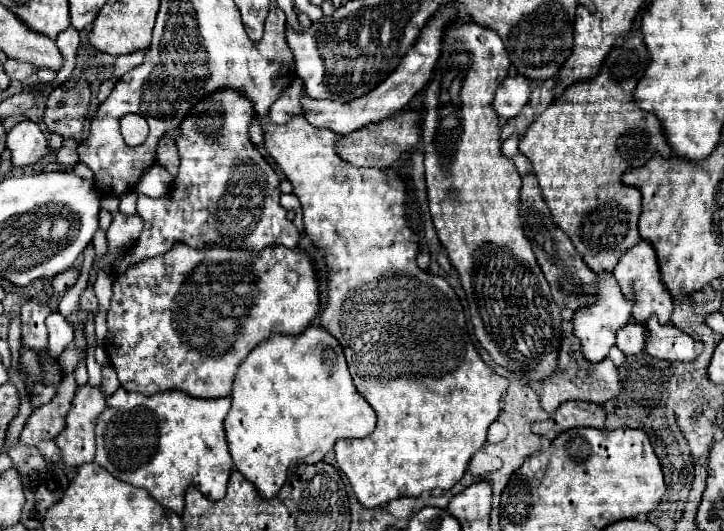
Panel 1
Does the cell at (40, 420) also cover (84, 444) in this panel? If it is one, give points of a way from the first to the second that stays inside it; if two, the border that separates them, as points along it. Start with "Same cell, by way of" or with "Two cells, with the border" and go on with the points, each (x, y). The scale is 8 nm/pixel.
Two cells, with the border (55, 440), (57, 435), (60, 435), (61, 431), (65, 430), (65, 419), (78, 388)

